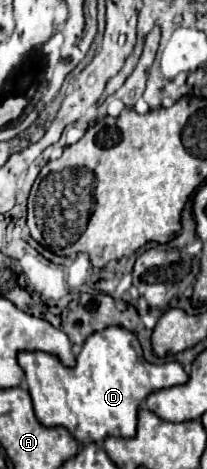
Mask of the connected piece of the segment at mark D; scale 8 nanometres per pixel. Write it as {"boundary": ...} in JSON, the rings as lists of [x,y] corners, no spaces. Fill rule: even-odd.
{"boundary":[[[116,325],[92,333],[84,341],[74,367],[62,365],[56,355],[44,351],[20,351],[18,363],[26,373],[38,421],[46,427],[66,427],[80,443],[102,443],[108,435],[134,437],[138,407],[146,395],[164,387],[182,385],[188,379],[176,361],[162,365],[146,363],[136,333]]]}

